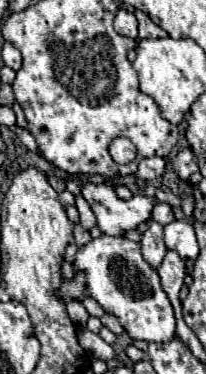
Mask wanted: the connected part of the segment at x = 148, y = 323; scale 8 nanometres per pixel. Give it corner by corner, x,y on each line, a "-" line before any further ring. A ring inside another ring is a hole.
100,235
78,249
76,259
72,263
74,277
60,281
56,287
56,295
64,301
84,301
92,297
100,303
100,307
118,317
120,325
132,339
166,343
176,335
176,319
172,305
160,285
158,273
144,261
140,253
140,245
126,237

